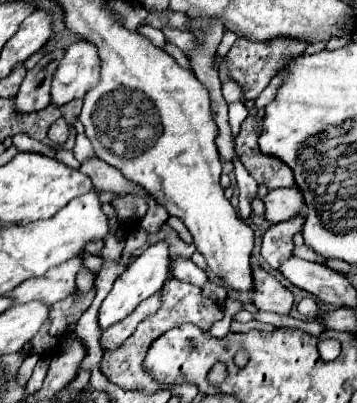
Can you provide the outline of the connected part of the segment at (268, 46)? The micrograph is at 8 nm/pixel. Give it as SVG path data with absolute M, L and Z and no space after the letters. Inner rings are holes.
M238 38L234 42L234 46L230 48L228 56L226 56L226 64L228 64L228 74L230 78L244 90L244 98L246 100L254 100L272 80L272 76L276 74L276 70L282 66L284 60L298 56L306 50L308 42L306 40L298 40L298 38L272 38L268 42L250 42L248 38Z

